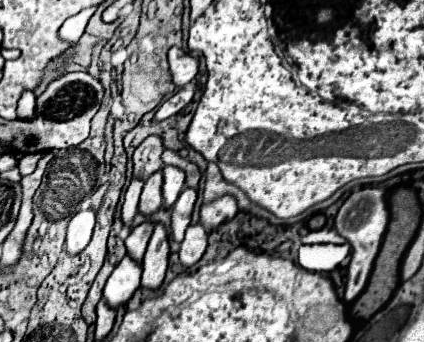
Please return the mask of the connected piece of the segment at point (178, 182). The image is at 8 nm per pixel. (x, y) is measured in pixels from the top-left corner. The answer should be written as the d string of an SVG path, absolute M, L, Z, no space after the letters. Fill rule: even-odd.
M164 166L164 186L162 186L162 196L164 196L164 208L170 208L176 198L180 196L184 188L184 178L186 174L178 166Z

